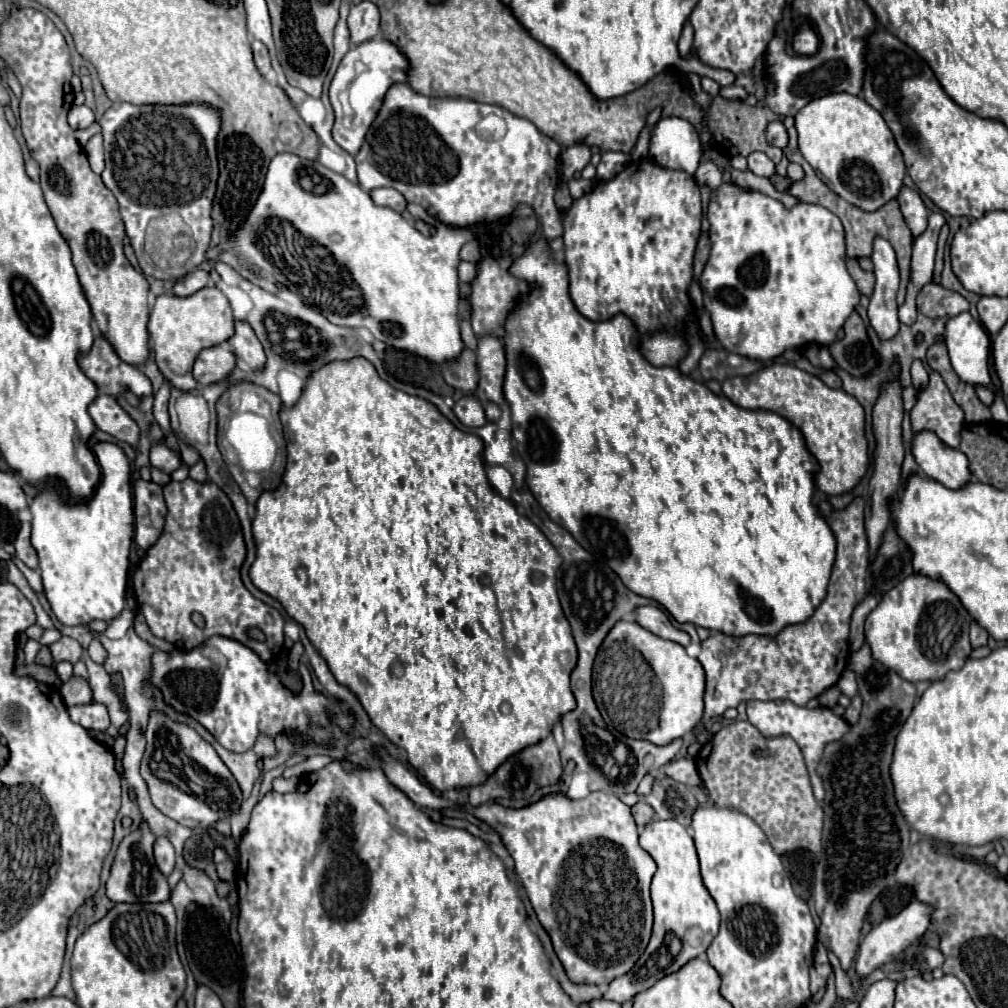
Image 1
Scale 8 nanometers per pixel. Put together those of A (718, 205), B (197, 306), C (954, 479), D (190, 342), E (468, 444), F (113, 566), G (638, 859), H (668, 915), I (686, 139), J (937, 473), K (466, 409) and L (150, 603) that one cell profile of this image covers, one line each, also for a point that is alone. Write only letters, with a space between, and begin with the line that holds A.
A
B D
C J
E
F
G
H
I
K
L

